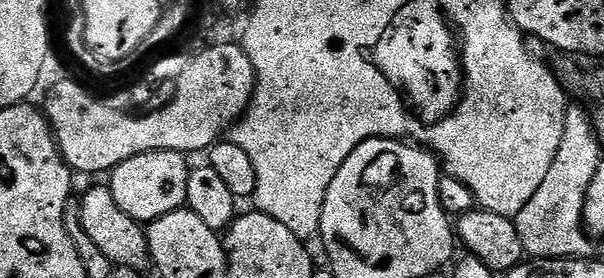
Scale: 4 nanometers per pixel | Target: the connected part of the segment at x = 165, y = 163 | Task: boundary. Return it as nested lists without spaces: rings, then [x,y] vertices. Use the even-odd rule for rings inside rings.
[[[146,152],[121,162],[109,173],[109,187],[113,198],[134,220],[150,222],[175,212],[187,202],[189,178],[188,157],[181,152]]]

